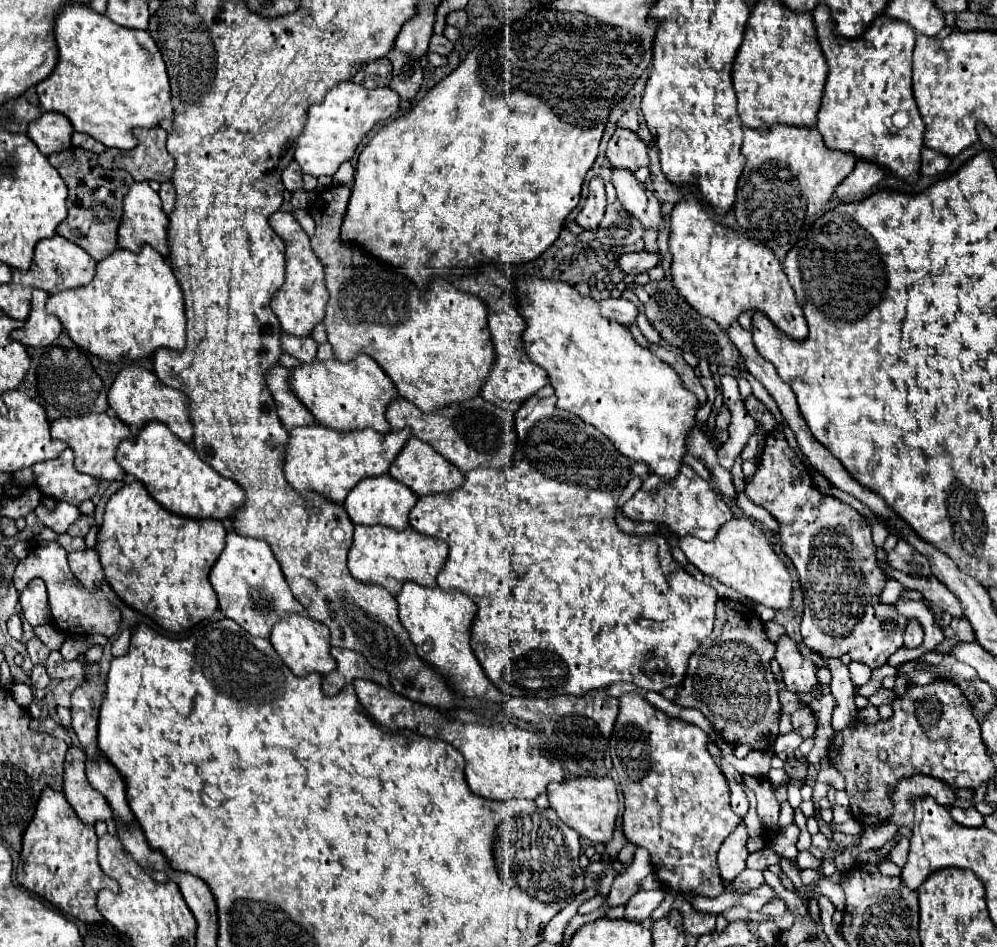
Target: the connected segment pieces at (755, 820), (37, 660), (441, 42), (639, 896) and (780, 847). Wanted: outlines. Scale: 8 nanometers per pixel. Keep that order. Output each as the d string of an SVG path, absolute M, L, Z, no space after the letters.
M745 786L743 788L750 802L749 810L743 820L747 826L749 837L759 837L763 833L763 828L756 812L756 798L755 795L753 795L753 793L751 792L751 790L749 790Z
M33 636L25 646L27 646L27 652L29 652L33 664L43 664L43 662L45 662L49 650L47 650L47 646L45 646L37 636Z
M431 36L429 52L437 52L441 56L447 56L451 50L453 50L453 44L445 36Z
M641 890L627 902L625 906L625 918L633 922L643 922L651 917L651 913L664 900L662 890Z
M793 823L778 831L778 834L771 839L770 846L781 857L797 863L798 851L796 843L799 834L800 830L798 826Z

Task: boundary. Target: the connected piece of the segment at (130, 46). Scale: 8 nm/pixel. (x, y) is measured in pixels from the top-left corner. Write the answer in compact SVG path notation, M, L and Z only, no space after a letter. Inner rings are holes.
M69 2L69 4L63 4L55 16L55 24L53 24L53 32L55 32L55 42L57 42L57 50L59 50L59 60L57 60L57 66L55 70L51 72L49 78L45 78L43 82L37 84L37 96L39 96L39 104L43 110L51 110L51 112L59 112L63 116L69 118L69 122L73 124L73 128L77 132L85 132L93 138L97 138L99 142L103 142L105 146L111 146L111 148L133 148L137 144L135 136L131 134L133 128L153 128L161 118L171 118L173 114L173 106L171 106L171 92L169 92L169 78L167 78L167 70L165 70L165 62L161 58L161 52L155 44L155 40L151 38L151 34L147 30L131 30L131 28L123 28L115 22L111 22L105 14L99 14L95 12L91 6L87 4L79 4L79 2Z

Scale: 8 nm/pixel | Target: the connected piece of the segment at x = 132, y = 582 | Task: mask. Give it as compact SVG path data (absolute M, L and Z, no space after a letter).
M133 480L109 498L95 550L107 582L125 604L151 616L161 628L181 632L217 610L209 570L225 548L225 536L223 522L177 516L155 502L139 480Z

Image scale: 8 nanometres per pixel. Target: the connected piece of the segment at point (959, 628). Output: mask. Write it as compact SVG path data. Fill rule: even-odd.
M953 618L951 620L951 630L957 634L957 640L959 642L973 642L975 640L975 634L973 634L973 628L967 620L959 620L959 618Z

